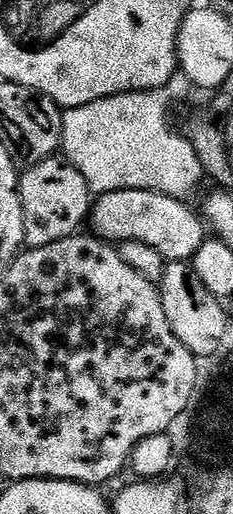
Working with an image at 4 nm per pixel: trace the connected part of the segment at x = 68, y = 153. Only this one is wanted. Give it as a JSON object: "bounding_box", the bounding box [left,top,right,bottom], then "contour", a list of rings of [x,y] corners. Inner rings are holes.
{"bounding_box":[61,71,205,201],"contour":[[[181,71],[176,72],[175,76],[171,78],[171,82],[163,85],[160,89],[147,89],[143,93],[114,93],[111,97],[105,99],[97,99],[93,103],[85,103],[81,107],[73,107],[66,110],[63,114],[63,143],[61,146],[62,156],[66,157],[68,161],[73,163],[73,167],[77,167],[77,171],[81,171],[81,175],[85,175],[85,183],[89,183],[92,194],[102,195],[105,193],[112,193],[113,191],[121,191],[122,189],[144,189],[145,191],[157,191],[164,193],[170,197],[175,197],[179,201],[187,201],[199,189],[199,184],[205,181],[205,174],[203,171],[203,164],[201,159],[197,159],[197,151],[193,151],[190,141],[182,132],[174,133],[171,130],[171,108],[174,107],[178,101],[183,101],[187,97],[187,92],[192,92],[193,86],[189,78]]]}

